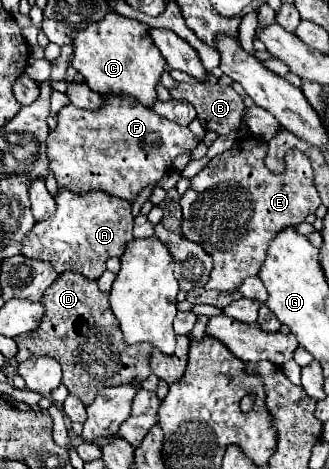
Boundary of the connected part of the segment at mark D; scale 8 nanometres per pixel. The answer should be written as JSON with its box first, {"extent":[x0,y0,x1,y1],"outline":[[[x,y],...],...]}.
{"extent":[16,272,150,404],"outline":[[[76,272],[60,274],[58,280],[44,292],[42,300],[46,314],[42,324],[30,332],[16,336],[18,344],[16,362],[24,362],[38,356],[56,358],[62,366],[62,384],[70,394],[80,396],[84,404],[90,404],[96,394],[106,386],[122,386],[146,380],[150,372],[150,344],[128,346],[118,332],[118,320],[110,312],[108,294],[100,292],[94,280],[76,276]]]}

